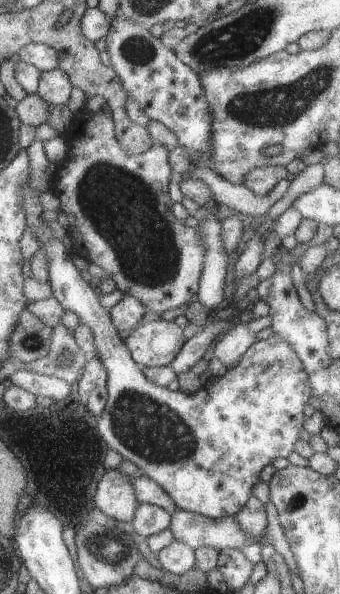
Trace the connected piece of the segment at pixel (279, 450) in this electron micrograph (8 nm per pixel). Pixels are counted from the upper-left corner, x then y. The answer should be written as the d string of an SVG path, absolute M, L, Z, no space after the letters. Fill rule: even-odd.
M31 183L23 188L23 210L27 214L28 228L31 228L39 242L40 248L47 252L49 258L50 282L55 298L66 310L74 312L80 322L87 324L95 334L96 355L101 358L108 376L109 399L105 412L98 417L99 434L110 449L125 459L131 460L145 475L155 480L169 496L175 500L177 508L195 512L213 519L236 516L251 499L255 484L261 480L263 468L271 465L277 458L286 459L295 452L295 444L301 438L303 424L307 414L305 408L313 395L313 386L297 350L291 340L273 334L267 340L255 342L240 362L222 376L214 378L203 385L195 394L183 390L173 392L169 388L151 382L143 373L144 366L132 357L126 339L119 336L119 330L113 323L111 309L101 302L100 291L90 282L85 282L77 266L73 264L72 249L67 248L58 231L53 232L49 222L43 220L41 193Z

